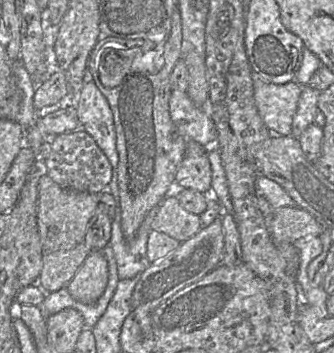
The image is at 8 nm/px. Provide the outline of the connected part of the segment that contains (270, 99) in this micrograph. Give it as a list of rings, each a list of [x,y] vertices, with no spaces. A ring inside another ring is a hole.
[[[252,72],[253,96],[257,111],[272,134],[292,136],[292,123],[297,110],[302,87],[296,81],[286,84],[266,83]]]

